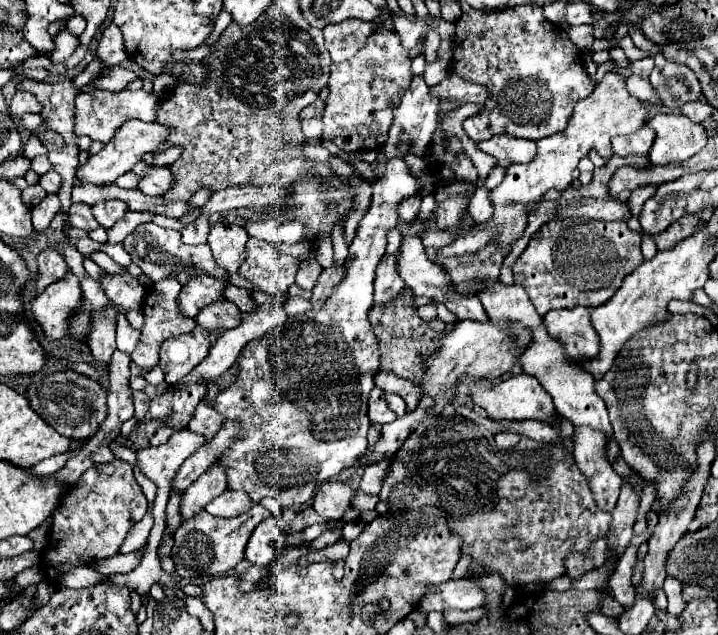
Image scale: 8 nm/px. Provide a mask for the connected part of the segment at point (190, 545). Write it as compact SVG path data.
M252 505L252 509L240 517L234 519L220 519L212 517L206 511L196 513L196 517L190 517L188 521L182 521L176 529L176 545L172 547L172 561L176 565L176 575L182 579L200 577L200 575L220 575L232 571L242 559L244 559L244 545L248 543L248 537L252 535L254 527L268 519L272 513L262 505Z

